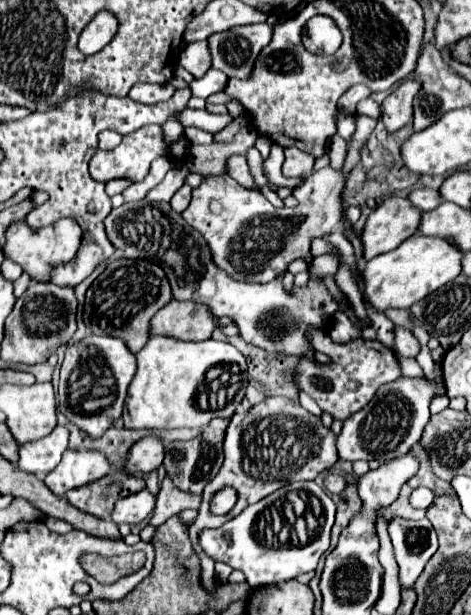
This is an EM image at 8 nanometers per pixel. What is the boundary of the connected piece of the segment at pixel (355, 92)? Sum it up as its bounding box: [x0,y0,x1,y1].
[339,83,371,115]

